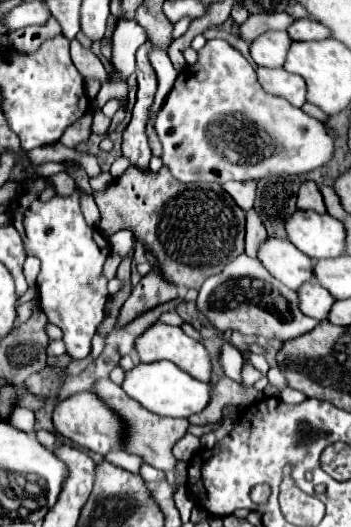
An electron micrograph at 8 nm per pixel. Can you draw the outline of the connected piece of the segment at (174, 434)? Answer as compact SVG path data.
M109 378L105 380L97 380L97 384L93 384L93 392L105 400L105 404L109 404L109 408L113 408L113 412L117 412L117 416L121 416L121 420L125 420L125 434L129 436L129 440L125 442L123 452L129 454L137 454L143 456L143 460L159 470L169 470L173 472L177 460L171 454L171 448L175 446L177 440L181 440L187 434L189 422L187 418L161 418L155 416L153 412L145 410L141 404L137 404L135 400L131 400L117 384L113 384Z

